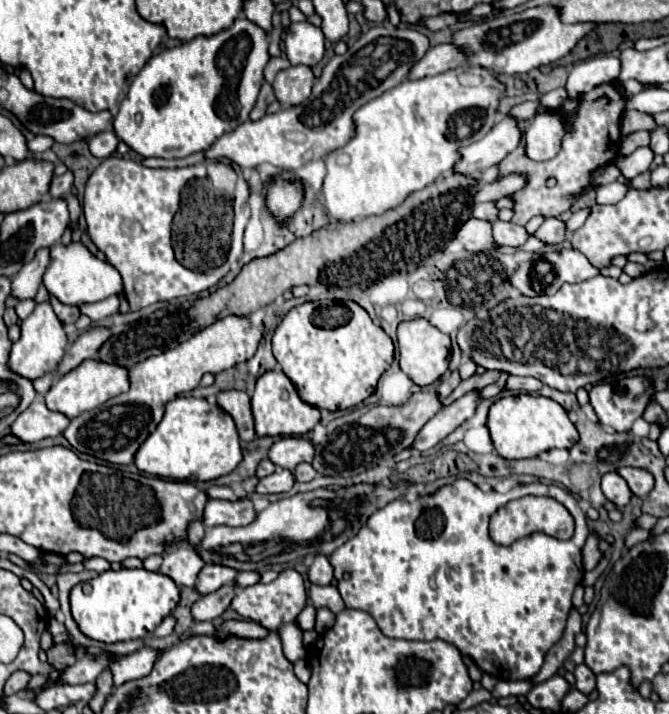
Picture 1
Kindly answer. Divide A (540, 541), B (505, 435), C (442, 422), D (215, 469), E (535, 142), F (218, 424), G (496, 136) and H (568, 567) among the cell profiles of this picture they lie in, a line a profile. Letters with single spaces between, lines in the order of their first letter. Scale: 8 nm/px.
A H
B
C
D F
E
G

